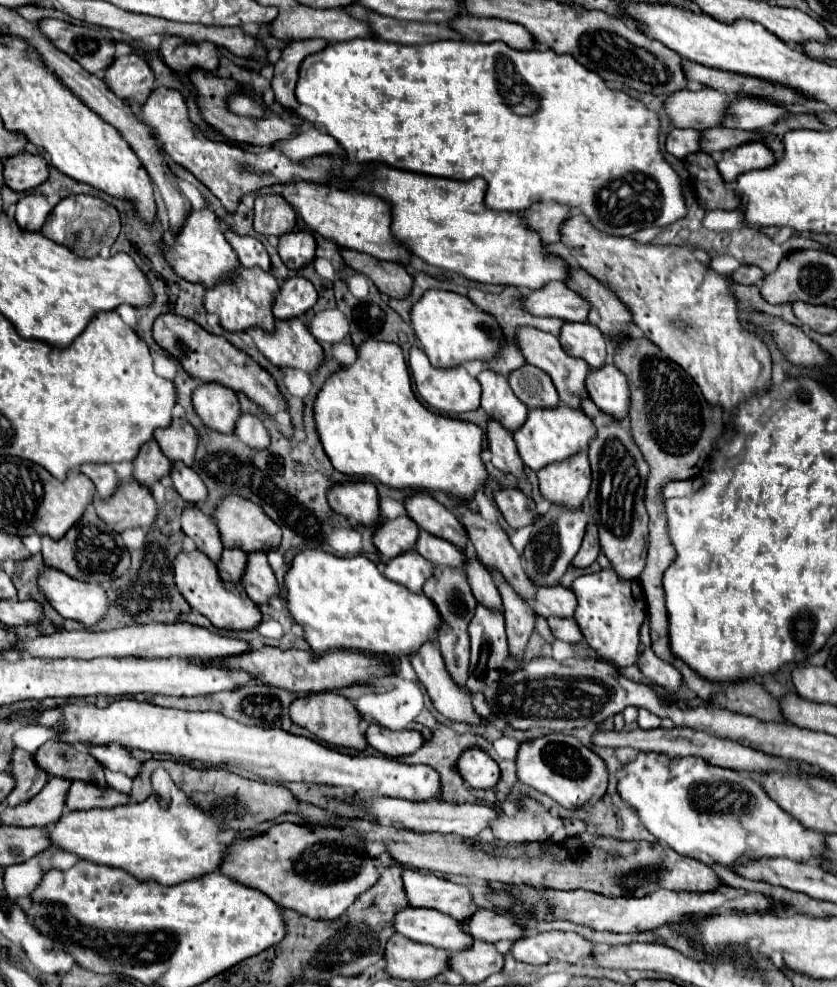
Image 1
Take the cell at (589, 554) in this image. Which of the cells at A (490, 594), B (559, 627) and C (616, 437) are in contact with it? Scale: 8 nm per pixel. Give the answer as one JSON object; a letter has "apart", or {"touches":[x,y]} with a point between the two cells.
{"A":"apart","B":"apart","C":{"touches":[598,536]}}

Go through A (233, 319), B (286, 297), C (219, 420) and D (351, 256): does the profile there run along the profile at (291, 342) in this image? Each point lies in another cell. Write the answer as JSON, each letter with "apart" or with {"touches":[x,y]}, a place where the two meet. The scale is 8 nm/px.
{"A":{"touches":[263,329]},"B":{"touches":[289,319]},"C":"apart","D":"apart"}

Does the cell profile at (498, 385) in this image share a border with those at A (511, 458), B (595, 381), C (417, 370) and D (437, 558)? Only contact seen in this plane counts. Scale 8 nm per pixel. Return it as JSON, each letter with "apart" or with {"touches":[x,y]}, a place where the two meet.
{"A":{"touches":[501,425]},"B":"apart","C":{"touches":[480,391]},"D":"apart"}

